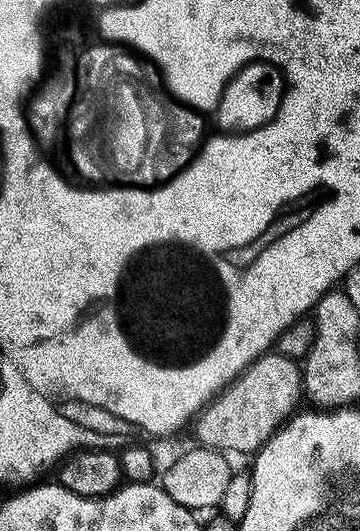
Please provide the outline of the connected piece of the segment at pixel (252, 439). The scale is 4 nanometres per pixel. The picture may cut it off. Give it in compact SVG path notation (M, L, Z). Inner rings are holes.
M275 353L260 355L196 416L195 442L202 447L212 447L215 451L241 451L251 456L301 406L303 390L304 377L297 360Z

